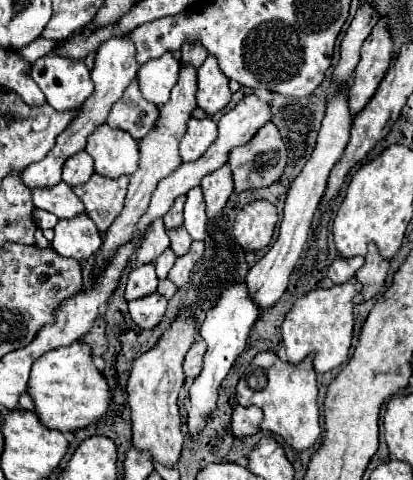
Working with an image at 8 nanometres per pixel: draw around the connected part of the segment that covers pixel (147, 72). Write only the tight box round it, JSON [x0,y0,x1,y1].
[137,53,181,107]

